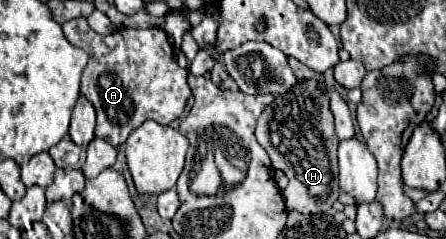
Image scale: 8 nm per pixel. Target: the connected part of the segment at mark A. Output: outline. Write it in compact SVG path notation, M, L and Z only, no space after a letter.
M81 17L63 23L63 33L73 47L79 47L89 55L89 63L81 77L81 93L97 111L95 137L117 147L147 119L171 125L183 115L187 99L191 97L187 85L189 71L177 65L173 47L161 27L117 29L109 35L99 35Z

